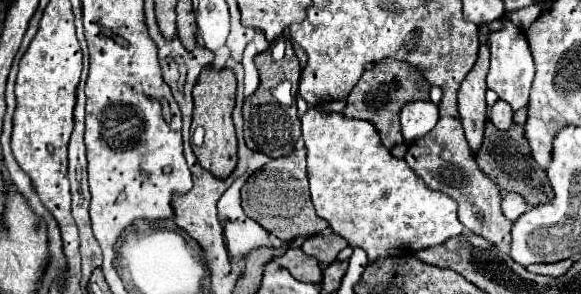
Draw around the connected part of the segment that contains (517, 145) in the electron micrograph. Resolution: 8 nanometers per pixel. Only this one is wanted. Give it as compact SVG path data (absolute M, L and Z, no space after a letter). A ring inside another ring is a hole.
M488 120L486 134L484 134L484 146L476 152L476 162L478 162L478 168L486 176L490 176L502 192L518 192L518 194L526 196L526 202L530 208L544 204L544 202L552 200L552 196L554 196L546 172L534 162L534 158L530 154L530 148L528 148L528 142L524 136L524 126L512 124L506 132L498 132L494 128L494 124L490 124L490 120ZM492 134L500 134L500 136L496 136L492 140Z

